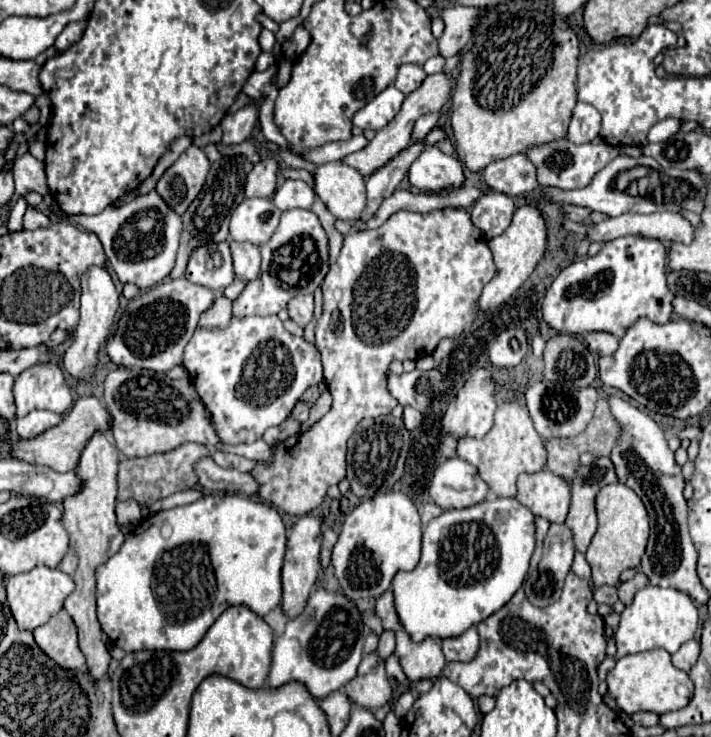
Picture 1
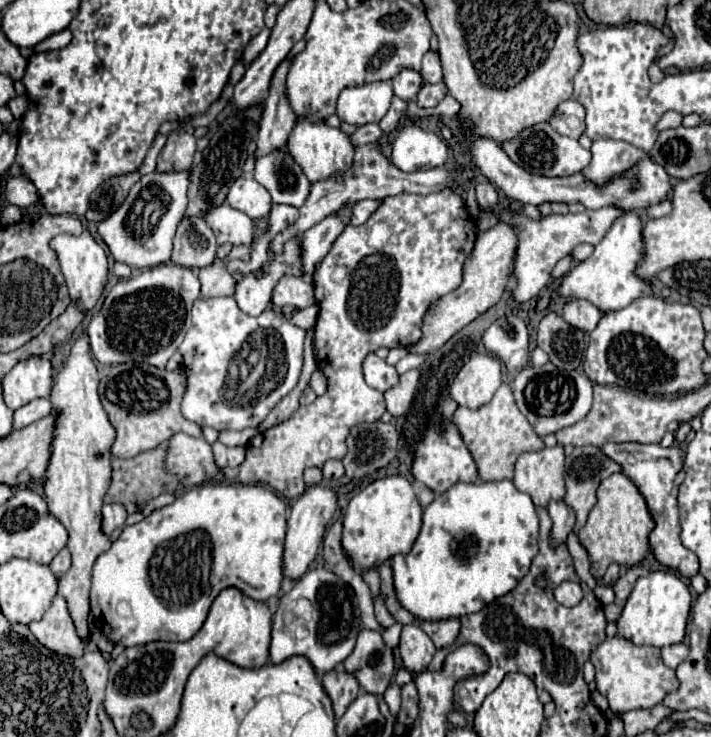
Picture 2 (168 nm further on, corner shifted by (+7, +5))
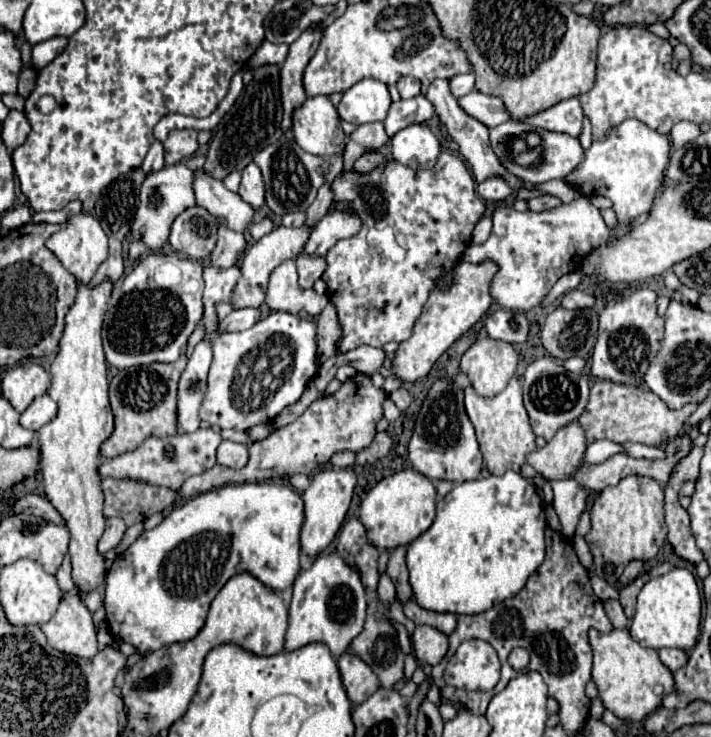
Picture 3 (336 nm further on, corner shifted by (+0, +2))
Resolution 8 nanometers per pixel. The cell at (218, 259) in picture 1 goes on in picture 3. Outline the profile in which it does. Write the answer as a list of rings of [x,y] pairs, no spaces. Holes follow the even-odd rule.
[[[194,205],[176,217],[170,231],[170,245],[188,259],[204,259],[216,247],[216,219]]]

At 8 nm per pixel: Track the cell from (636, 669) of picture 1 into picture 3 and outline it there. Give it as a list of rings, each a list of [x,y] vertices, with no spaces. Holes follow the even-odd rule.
[[[590,629],[590,645],[594,651],[592,681],[598,685],[600,699],[606,709],[626,721],[642,721],[646,715],[656,711],[662,705],[662,697],[672,693],[674,675],[660,661],[658,651],[642,647],[636,643],[628,629],[614,629],[604,635],[596,629]]]

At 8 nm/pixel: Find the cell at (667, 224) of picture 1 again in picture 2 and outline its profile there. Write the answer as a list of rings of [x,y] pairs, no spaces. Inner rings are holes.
[[[613,206],[599,208],[599,210],[585,210],[581,214],[571,214],[571,212],[569,214],[551,214],[551,216],[539,218],[539,220],[533,220],[525,214],[505,216],[505,214],[497,214],[495,210],[491,210],[481,216],[481,220],[477,222],[477,228],[479,228],[479,232],[487,232],[495,224],[507,222],[511,228],[517,230],[519,244],[515,250],[515,260],[513,260],[513,270],[511,270],[511,274],[515,276],[515,286],[511,288],[511,296],[517,302],[527,302],[527,300],[535,298],[549,284],[555,264],[561,258],[565,258],[567,254],[571,254],[571,250],[577,244],[601,242],[601,238],[613,224],[613,218],[617,218],[617,208],[613,208]]]

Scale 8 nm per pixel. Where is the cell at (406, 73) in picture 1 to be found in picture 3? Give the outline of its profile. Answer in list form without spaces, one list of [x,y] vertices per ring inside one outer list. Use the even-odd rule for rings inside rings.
[[[402,77],[398,81],[398,91],[402,95],[402,99],[410,99],[420,95],[420,81],[416,77]]]

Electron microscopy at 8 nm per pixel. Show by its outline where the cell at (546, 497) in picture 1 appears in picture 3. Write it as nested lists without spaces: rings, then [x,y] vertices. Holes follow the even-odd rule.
[[[574,421],[568,427],[562,427],[542,449],[528,453],[526,461],[548,481],[570,479],[576,473],[584,451],[584,431]]]

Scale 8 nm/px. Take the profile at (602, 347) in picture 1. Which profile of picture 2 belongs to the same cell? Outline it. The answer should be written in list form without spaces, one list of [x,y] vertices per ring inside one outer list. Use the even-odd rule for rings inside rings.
[[[573,298],[567,300],[563,306],[561,316],[571,324],[577,326],[579,330],[591,332],[593,326],[597,326],[597,322],[601,320],[601,312],[597,306],[593,306],[589,300],[581,300],[581,298]]]

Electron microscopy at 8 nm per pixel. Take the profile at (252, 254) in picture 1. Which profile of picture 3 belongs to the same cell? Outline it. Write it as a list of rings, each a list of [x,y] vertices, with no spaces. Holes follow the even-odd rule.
[[[196,171],[194,179],[196,203],[208,213],[216,217],[216,221],[224,221],[228,229],[236,229],[236,233],[244,233],[254,217],[254,209],[240,199],[238,193],[232,193],[224,187],[222,181],[208,177],[204,171]]]

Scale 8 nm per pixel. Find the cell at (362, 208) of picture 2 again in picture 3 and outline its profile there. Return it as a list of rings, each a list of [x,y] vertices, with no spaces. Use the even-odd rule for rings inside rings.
[[[336,211],[336,213],[324,215],[324,221],[320,221],[316,225],[304,251],[312,253],[312,255],[314,253],[324,255],[336,241],[352,237],[360,229],[362,229],[362,221],[360,221],[358,213],[354,213],[354,211]]]

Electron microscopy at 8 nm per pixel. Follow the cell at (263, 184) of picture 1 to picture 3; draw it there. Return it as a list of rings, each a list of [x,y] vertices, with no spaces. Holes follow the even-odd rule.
[[[304,31],[290,45],[288,57],[280,67],[280,97],[282,97],[282,109],[284,109],[280,127],[284,133],[292,129],[292,109],[296,109],[300,101],[306,101],[306,93],[302,87],[302,73],[318,49],[320,37],[322,37],[320,31],[314,31],[314,33]]]

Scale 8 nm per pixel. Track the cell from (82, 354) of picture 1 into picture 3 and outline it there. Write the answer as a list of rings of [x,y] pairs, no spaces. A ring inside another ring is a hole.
[[[78,213],[74,217],[68,219],[68,227],[54,233],[48,241],[46,247],[60,259],[60,263],[76,277],[76,281],[80,281],[82,285],[86,285],[94,273],[98,271],[100,263],[104,263],[108,259],[108,237],[102,231],[100,223],[90,215],[90,213]]]

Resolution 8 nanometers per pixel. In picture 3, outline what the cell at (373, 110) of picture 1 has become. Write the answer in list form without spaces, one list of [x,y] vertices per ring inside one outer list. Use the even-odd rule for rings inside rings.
[[[362,79],[342,95],[338,115],[354,125],[384,121],[390,103],[388,87],[382,81]]]

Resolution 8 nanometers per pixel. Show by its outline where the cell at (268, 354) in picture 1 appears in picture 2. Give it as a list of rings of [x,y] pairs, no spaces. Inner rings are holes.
[[[233,296],[197,298],[193,304],[193,326],[179,346],[187,372],[187,392],[181,402],[185,418],[219,432],[259,426],[273,406],[277,406],[277,402],[297,386],[303,366],[303,340],[305,330],[291,324],[279,310],[267,308],[263,314],[253,318],[239,310]]]

